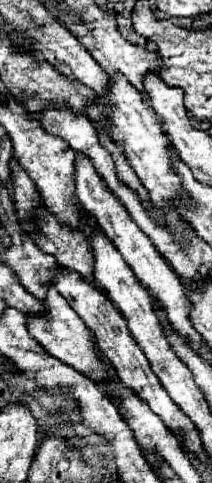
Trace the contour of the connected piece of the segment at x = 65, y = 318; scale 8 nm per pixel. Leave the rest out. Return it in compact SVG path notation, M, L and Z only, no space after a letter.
M53 284L47 286L47 296L43 300L45 304L45 312L41 314L27 314L27 330L29 334L57 360L73 366L75 370L83 372L85 376L89 376L95 382L101 382L105 376L105 364L101 364L99 354L95 352L95 340L91 330L83 324L83 320L73 312L73 308L69 308L67 300L53 288Z

